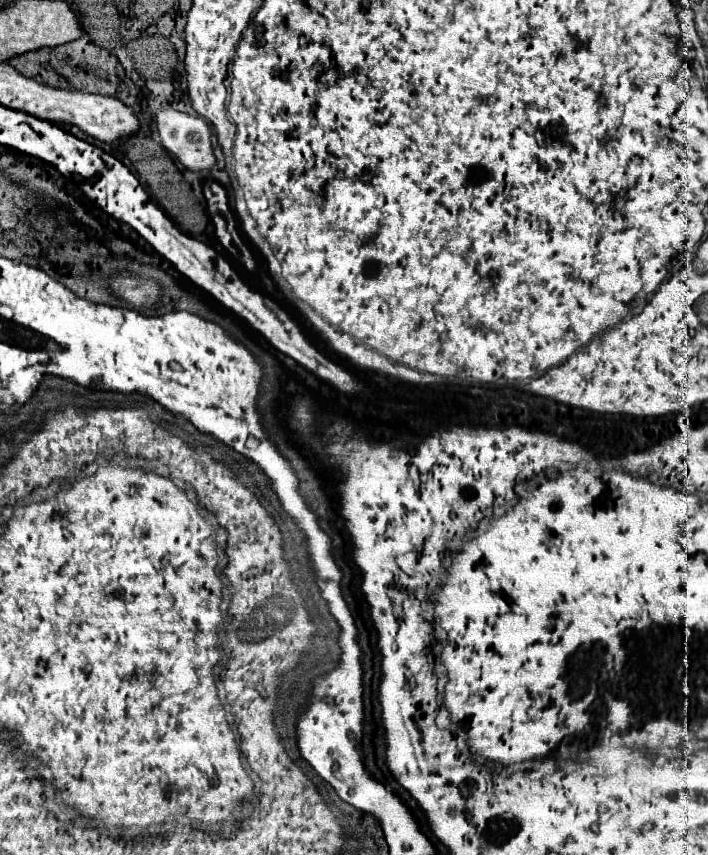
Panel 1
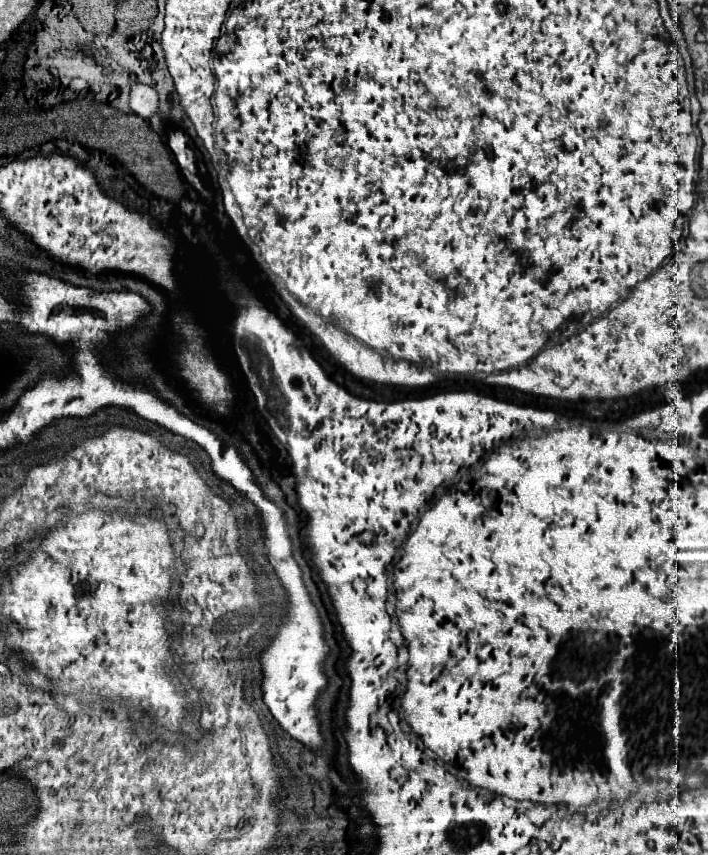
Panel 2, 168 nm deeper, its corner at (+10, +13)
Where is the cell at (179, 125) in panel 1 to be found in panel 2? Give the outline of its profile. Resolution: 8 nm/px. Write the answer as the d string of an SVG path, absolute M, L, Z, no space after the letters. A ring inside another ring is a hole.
M133 84L133 86L131 86L129 106L131 106L139 116L143 116L145 120L149 120L149 118L153 118L153 116L159 114L159 96L157 96L157 92L155 92L151 86Z

